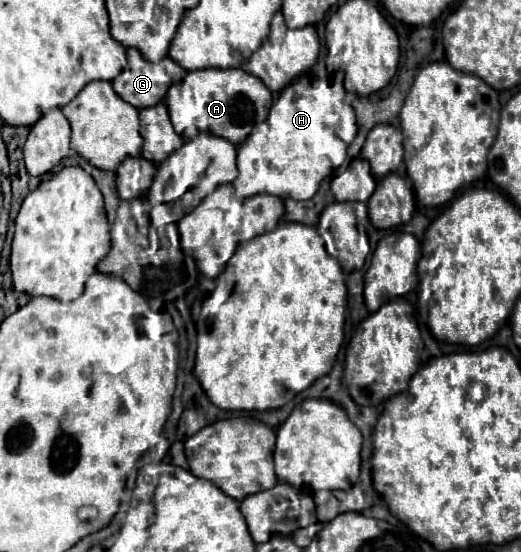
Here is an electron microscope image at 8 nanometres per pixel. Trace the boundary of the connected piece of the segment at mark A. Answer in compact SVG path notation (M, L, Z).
M199 69L189 71L183 81L175 83L165 105L169 109L171 123L185 141L195 139L197 133L213 133L235 145L243 143L253 125L263 123L269 115L273 97L261 79L255 79L243 69Z

